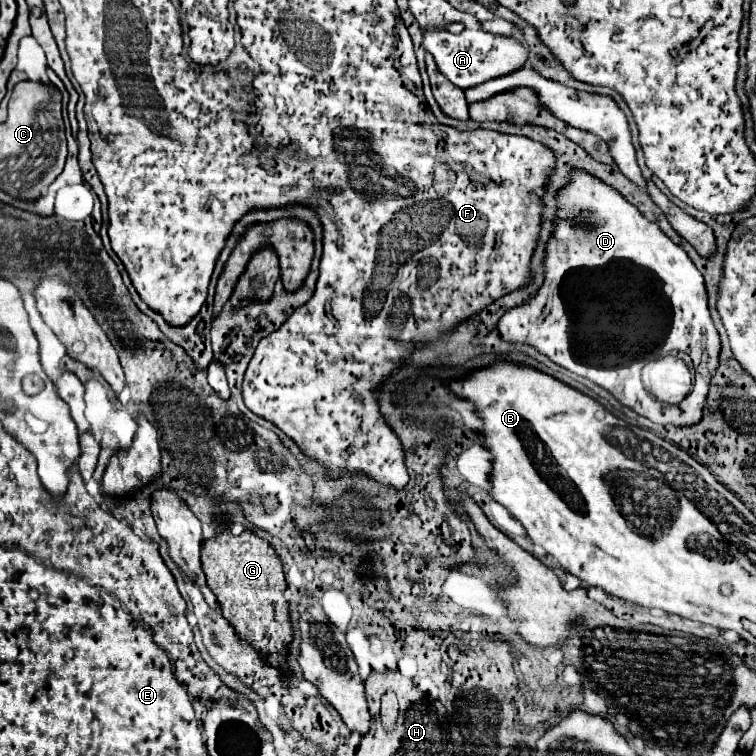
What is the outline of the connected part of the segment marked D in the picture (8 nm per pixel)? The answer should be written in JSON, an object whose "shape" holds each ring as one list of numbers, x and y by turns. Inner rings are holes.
{"shape":[[570,168,568,184,556,194,554,232,546,242,542,266,542,288,538,288,532,300,510,308,500,318,498,330,504,340,536,346,552,362,606,388,624,406,630,406,634,412,656,424,688,426,700,422,708,382,718,366,720,340,708,312,702,274,692,264,690,256,676,246,658,224,652,224,652,220,648,222,648,218,610,184,582,168],[672,350,686,352,692,358,698,374,698,398,684,398,680,404,664,404,644,390,640,380,644,364]]}

